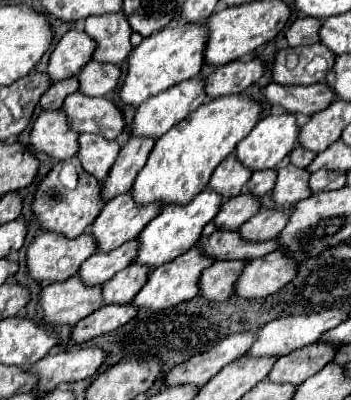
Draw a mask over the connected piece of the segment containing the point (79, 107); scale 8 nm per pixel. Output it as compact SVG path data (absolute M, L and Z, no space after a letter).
M71 93L63 101L61 111L67 115L69 127L75 133L99 135L103 129L105 139L117 139L123 133L123 115L105 97L87 97L81 93Z

